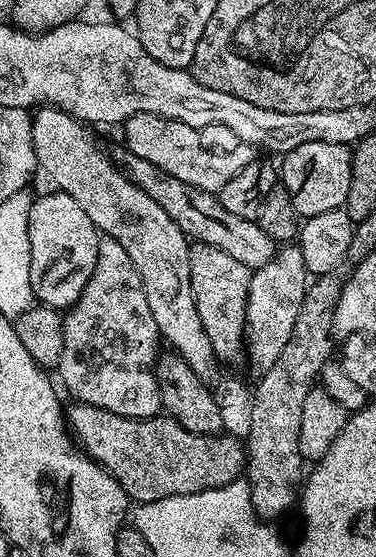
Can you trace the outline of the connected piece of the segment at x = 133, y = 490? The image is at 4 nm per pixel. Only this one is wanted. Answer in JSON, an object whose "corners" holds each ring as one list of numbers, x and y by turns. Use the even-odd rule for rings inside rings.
{"corners":[[75,403,66,410,68,426,78,444,87,456,97,464,108,469,121,483,132,502,156,501,169,495,189,495,197,491,209,491,217,487,225,487,229,483,240,480,245,473,245,445,242,440,228,435,208,435,194,433,166,415,153,417,122,417,113,411,105,411,101,407]]}

